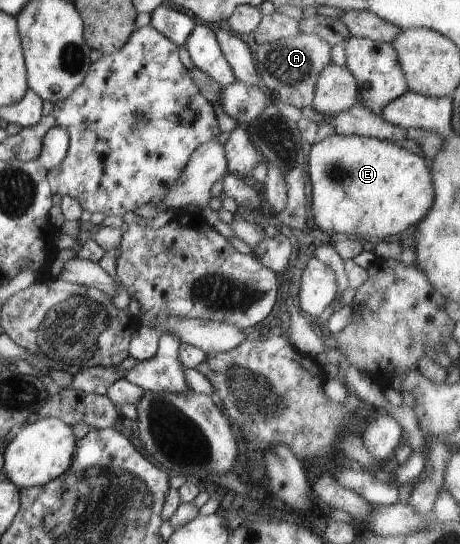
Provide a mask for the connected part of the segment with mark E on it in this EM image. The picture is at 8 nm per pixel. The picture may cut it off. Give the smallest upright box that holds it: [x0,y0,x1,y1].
[308,132,435,241]

